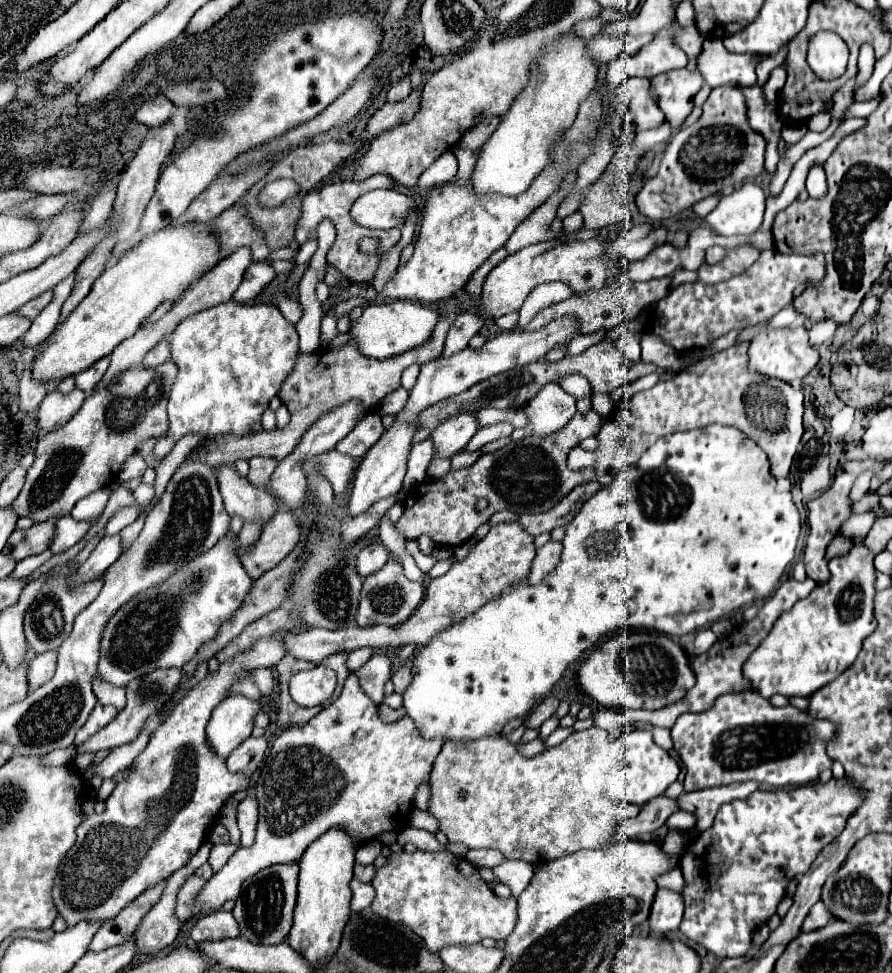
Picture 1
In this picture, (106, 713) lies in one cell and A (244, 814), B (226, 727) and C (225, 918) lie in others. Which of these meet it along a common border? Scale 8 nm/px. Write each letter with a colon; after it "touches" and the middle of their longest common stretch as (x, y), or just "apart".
A: apart
B: apart
C: apart

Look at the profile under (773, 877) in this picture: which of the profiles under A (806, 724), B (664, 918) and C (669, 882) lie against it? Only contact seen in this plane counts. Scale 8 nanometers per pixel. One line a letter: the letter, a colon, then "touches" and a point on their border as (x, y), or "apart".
A: touches (790, 786)
B: touches (683, 912)
C: touches (684, 879)

